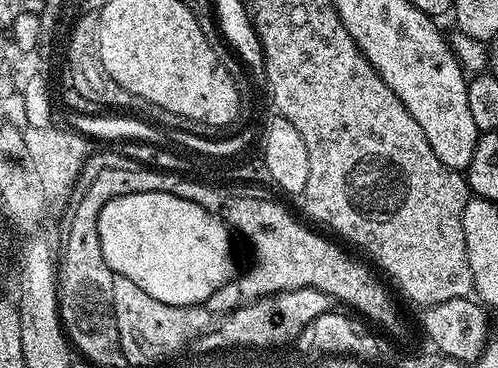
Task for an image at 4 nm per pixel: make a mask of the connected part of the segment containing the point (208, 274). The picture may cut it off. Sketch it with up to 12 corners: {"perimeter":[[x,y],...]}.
{"perimeter":[[174,191],[125,194],[95,235],[111,271],[193,308],[236,275],[233,232]]}

